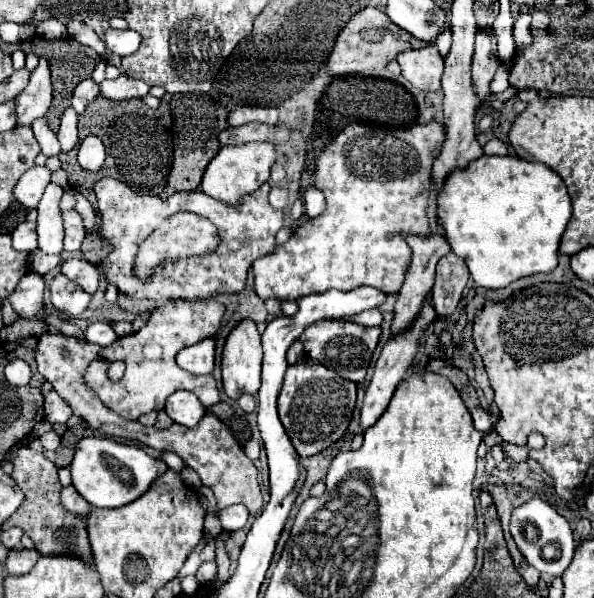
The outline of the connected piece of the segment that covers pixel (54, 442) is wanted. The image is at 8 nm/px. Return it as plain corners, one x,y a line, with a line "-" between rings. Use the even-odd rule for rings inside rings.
50,430
50,432
46,432
44,436
40,436
40,442
42,442
42,446
44,446
48,452
54,452
54,450
60,446
60,436
58,436
54,430

